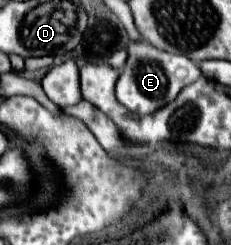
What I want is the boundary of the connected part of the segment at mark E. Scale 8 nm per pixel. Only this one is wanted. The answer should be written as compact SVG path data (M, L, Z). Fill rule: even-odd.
M132 41L128 45L130 55L126 59L126 65L118 77L116 83L116 97L122 105L126 105L130 111L136 111L140 115L150 115L170 103L182 87L196 81L202 73L194 61L190 61L186 55L174 55L168 51L160 51L144 41Z

